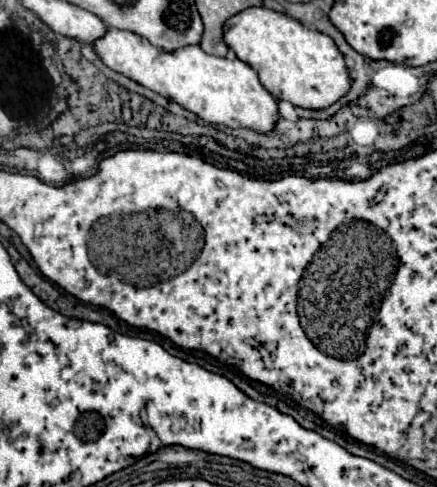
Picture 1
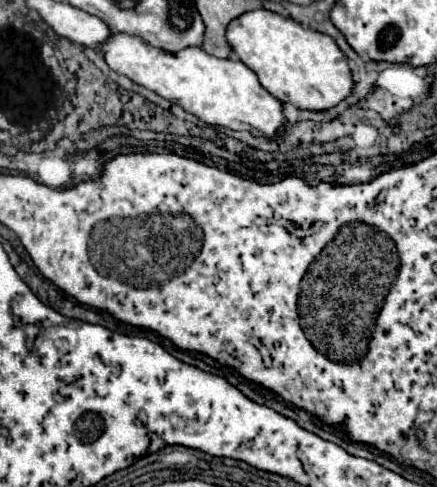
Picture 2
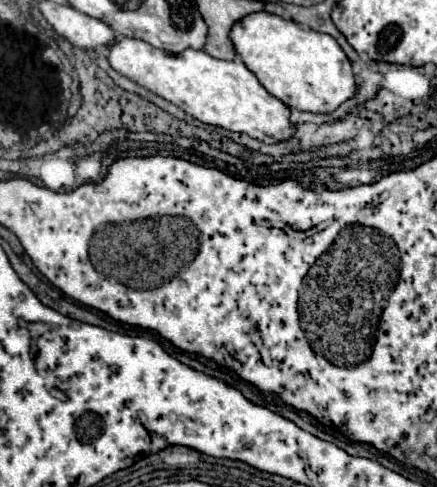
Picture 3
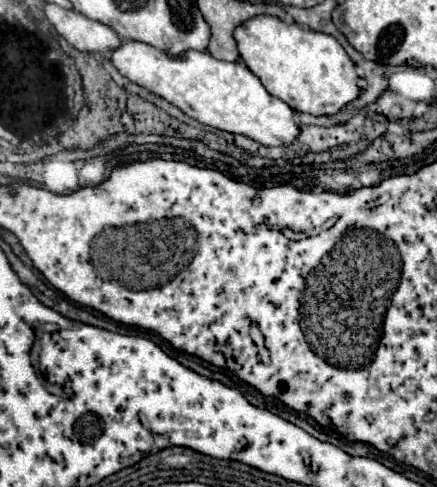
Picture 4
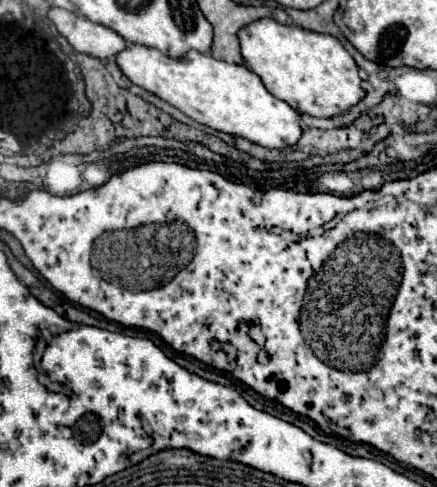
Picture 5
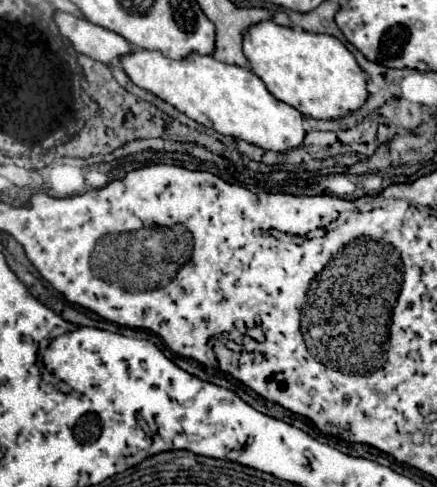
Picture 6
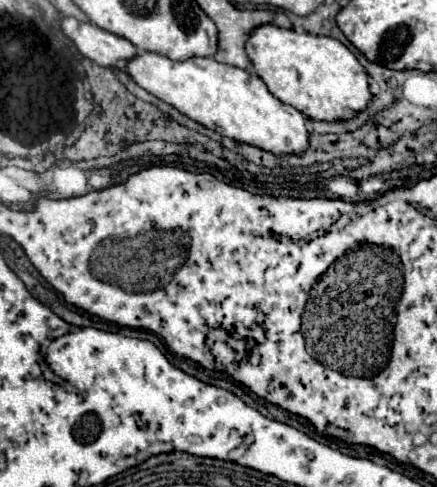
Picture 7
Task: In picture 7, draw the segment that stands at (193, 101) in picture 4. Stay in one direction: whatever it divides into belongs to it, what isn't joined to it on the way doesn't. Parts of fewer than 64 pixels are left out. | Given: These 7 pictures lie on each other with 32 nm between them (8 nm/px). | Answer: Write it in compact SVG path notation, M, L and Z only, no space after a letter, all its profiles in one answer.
M144 52L126 64L126 72L134 82L186 114L194 122L232 138L242 144L256 146L260 150L280 154L304 154L310 148L306 116L290 104L278 100L260 76L216 62L214 58L190 58L184 62L168 60L166 56Z

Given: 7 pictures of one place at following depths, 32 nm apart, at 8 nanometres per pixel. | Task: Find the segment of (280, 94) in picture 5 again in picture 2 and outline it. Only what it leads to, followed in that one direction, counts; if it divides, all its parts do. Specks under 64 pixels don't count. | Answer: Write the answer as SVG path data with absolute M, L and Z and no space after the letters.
M264 8L246 12L228 26L228 42L236 56L256 72L260 84L274 98L300 110L330 110L354 90L348 60L338 44L328 34L304 28L292 18L284 18Z

